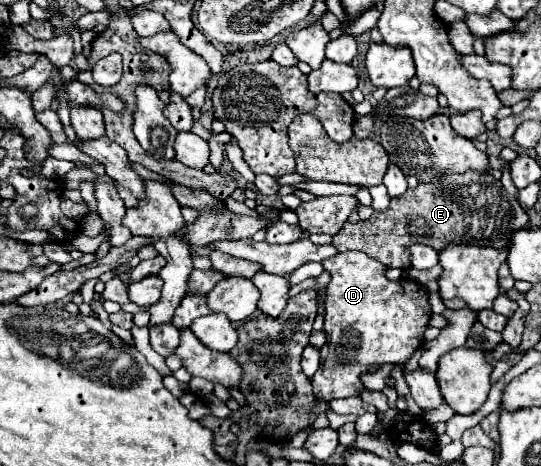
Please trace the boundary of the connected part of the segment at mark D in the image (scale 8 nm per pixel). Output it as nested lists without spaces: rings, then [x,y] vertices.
[[[344,251],[328,261],[322,261],[324,271],[330,273],[330,283],[326,287],[326,315],[324,333],[326,345],[320,349],[320,369],[312,377],[312,391],[316,401],[328,401],[336,397],[350,397],[364,391],[360,383],[360,373],[368,373],[372,363],[408,363],[412,353],[424,343],[424,329],[428,327],[432,309],[428,301],[428,291],[412,279],[386,279],[386,267],[370,259],[360,251]]]

